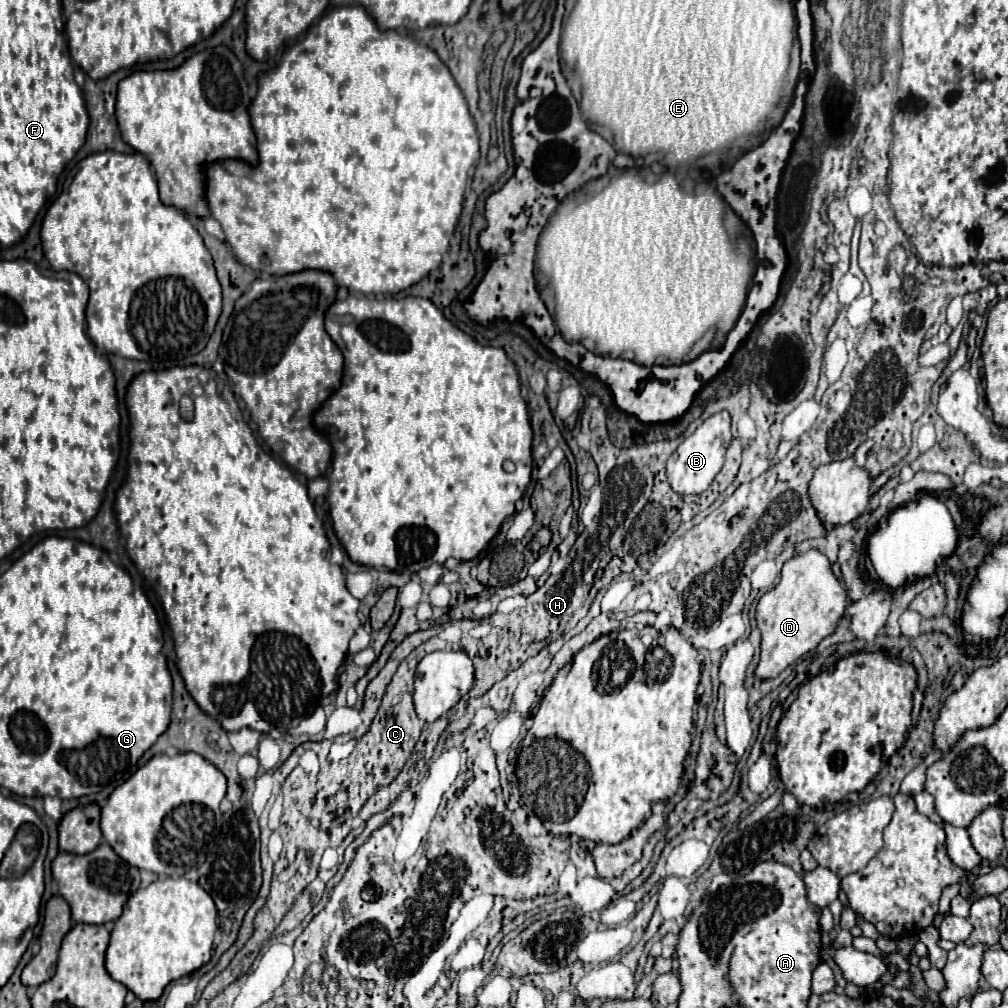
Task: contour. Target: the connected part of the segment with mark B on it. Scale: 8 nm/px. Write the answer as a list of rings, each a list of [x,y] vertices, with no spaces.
[[[718,412],[708,420],[704,420],[704,424],[700,424],[696,432],[688,436],[678,446],[678,450],[668,458],[668,482],[672,490],[680,496],[704,492],[714,482],[716,474],[722,470],[724,454],[726,454],[726,448],[730,446],[730,440],[732,440],[732,432],[730,432],[728,412]]]

